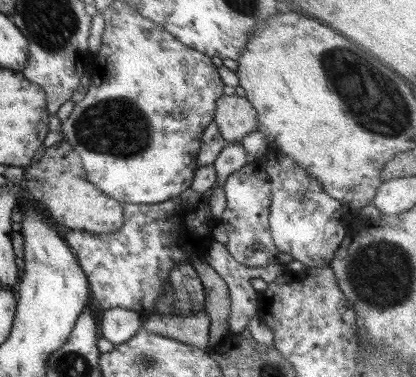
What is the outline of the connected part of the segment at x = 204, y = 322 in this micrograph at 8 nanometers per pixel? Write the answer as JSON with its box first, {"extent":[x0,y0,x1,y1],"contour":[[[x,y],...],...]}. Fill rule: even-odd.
{"extent":[142,310,210,351],"contour":[[[201,310],[193,316],[151,315],[142,321],[142,326],[149,332],[179,340],[189,346],[197,346],[207,351],[209,342],[210,318],[206,310]]]}

